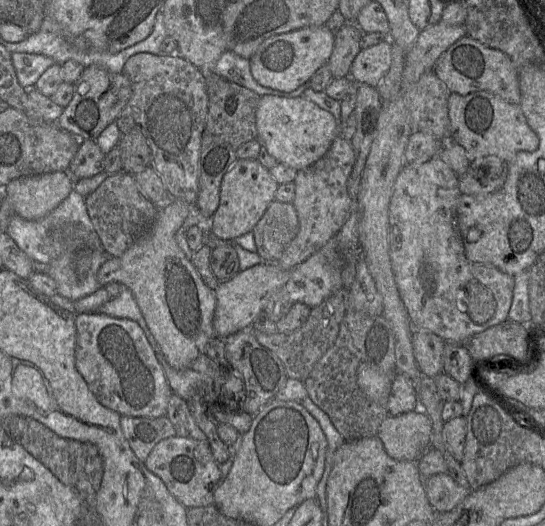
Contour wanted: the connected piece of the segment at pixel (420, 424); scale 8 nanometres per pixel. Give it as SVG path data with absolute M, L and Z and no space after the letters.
M422 409L388 416L380 424L376 436L384 445L387 454L398 461L417 461L430 447L432 424Z

